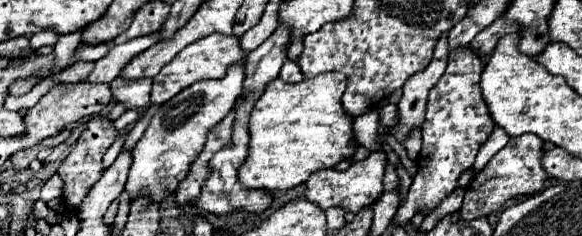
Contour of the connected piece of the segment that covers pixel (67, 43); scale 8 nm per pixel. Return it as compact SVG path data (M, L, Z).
M83 29L59 37L59 41L53 47L53 55L57 61L55 61L55 73L51 73L51 77L59 75L59 71L65 69L73 61L73 53L75 53L77 45L81 43L81 35L83 35Z

